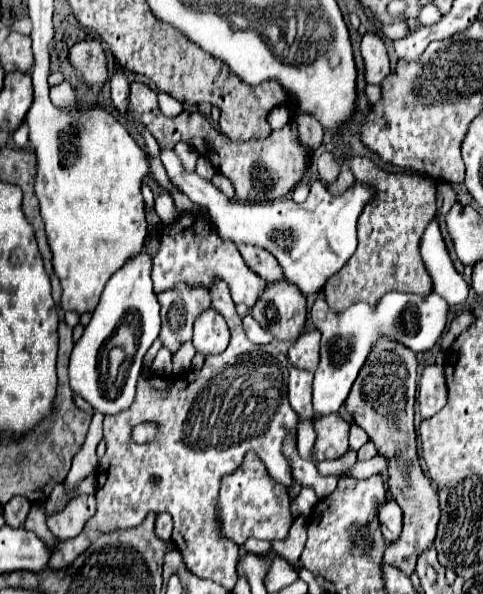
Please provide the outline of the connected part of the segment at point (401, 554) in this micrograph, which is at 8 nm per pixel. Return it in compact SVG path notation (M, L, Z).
M380 336L374 350L368 354L366 366L352 384L352 392L346 400L346 410L354 416L354 422L366 430L370 440L376 444L378 454L390 460L390 492L404 512L404 528L396 544L384 552L384 562L400 568L406 576L412 574L416 558L422 550L432 546L436 536L436 524L440 518L438 496L432 482L424 476L418 454L416 454L416 432L414 432L414 392L416 392L416 354L392 336Z

